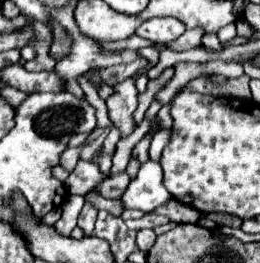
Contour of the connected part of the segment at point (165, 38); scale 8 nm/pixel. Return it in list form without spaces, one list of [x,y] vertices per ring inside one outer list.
[[[151,18],[145,20],[135,34],[141,38],[147,38],[151,42],[173,42],[185,32],[185,26],[177,22],[175,18]]]

